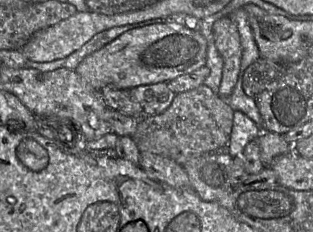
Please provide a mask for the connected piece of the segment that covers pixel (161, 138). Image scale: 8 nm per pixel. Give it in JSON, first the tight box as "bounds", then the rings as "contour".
{"bounds":[132,87,234,166],"contour":[[[199,87],[175,94],[166,111],[155,116],[143,116],[132,137],[140,152],[151,152],[183,166],[188,159],[206,152],[226,150],[233,124],[234,110],[226,99],[210,87]]]}

